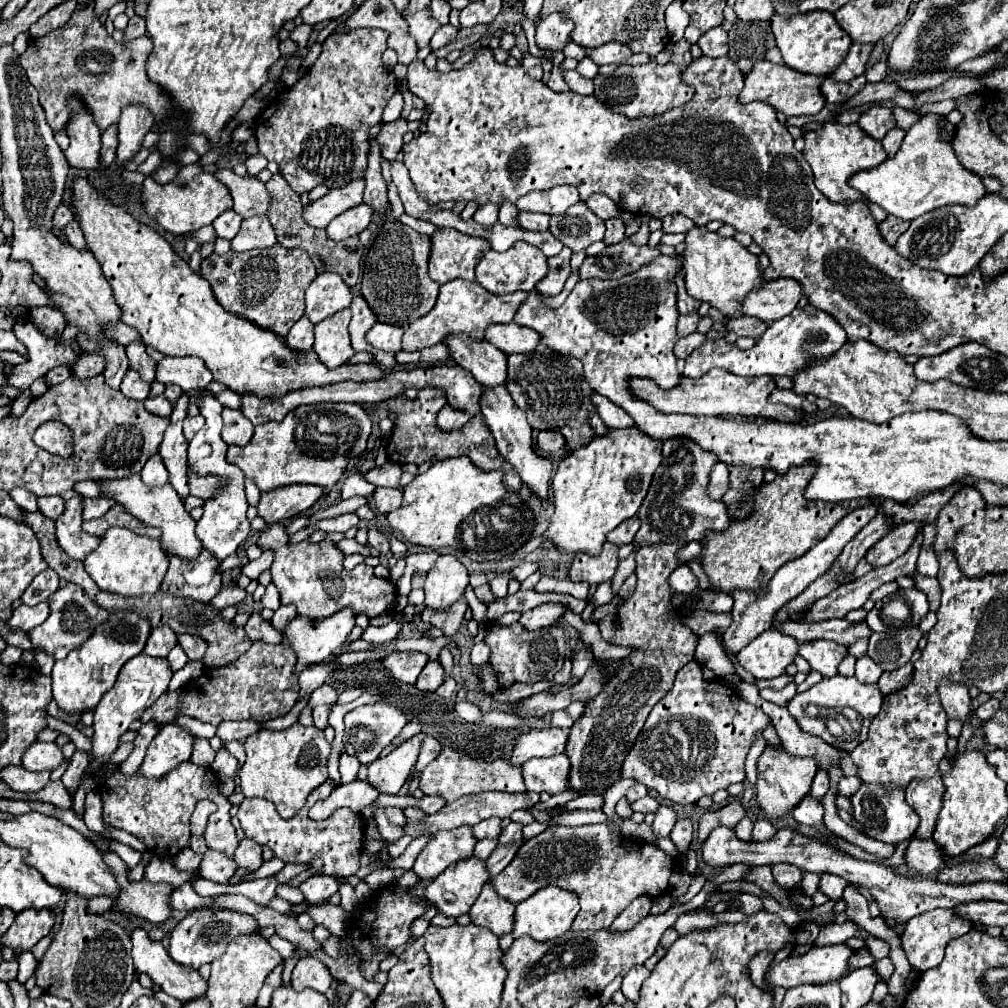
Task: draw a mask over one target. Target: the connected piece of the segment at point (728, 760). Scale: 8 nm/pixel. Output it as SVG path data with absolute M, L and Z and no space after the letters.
M692 661L678 671L672 693L668 693L668 697L662 697L654 705L640 737L636 739L622 765L622 777L636 777L636 781L654 787L666 801L678 805L694 805L704 795L714 795L718 789L728 789L728 785L744 781L744 759L758 733L762 733L768 725L772 725L772 719L768 715L742 701L736 689L726 681L706 681L702 667Z

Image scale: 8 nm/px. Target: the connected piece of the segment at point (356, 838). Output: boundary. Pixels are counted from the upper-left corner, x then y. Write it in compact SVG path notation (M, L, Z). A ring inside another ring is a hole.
M332 779L324 781L320 787L316 787L304 805L300 813L296 813L292 819L282 819L274 805L266 799L244 799L240 803L238 819L248 839L268 845L278 859L284 863L304 863L308 865L308 871L312 875L320 873L336 873L338 877L350 877L358 871L358 859L364 847L364 819L360 813L352 813L350 809L336 809L332 817L324 821L312 821L308 817L308 809L320 801L326 799L336 789L336 783Z

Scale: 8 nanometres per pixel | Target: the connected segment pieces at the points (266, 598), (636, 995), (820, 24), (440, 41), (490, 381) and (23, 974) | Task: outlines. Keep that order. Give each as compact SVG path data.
M270 583L266 589L265 594L261 599L261 603L265 608L275 611L280 607L280 595L273 583Z
M636 965L628 971L628 975L622 979L622 993L626 995L628 1001L636 1003L640 999L640 987L648 975L650 971L644 965Z
M812 11L804 15L774 15L772 17L772 33L776 37L776 47L780 49L784 63L800 73L812 73L826 77L832 73L846 57L852 39L844 33L844 29L836 23L834 15L828 11Z
M442 25L442 27L434 33L434 37L432 37L432 41L430 41L430 49L434 51L434 49L440 49L440 47L448 45L450 41L456 39L456 33L458 33L458 29L454 29L452 25Z
M466 335L446 337L444 343L450 349L452 359L472 373L472 377L488 389L504 387L508 377L508 357L494 345L484 341L472 341Z
M26 951L26 953L20 953L18 955L18 963L20 963L20 971L18 971L18 981L20 983L26 983L26 979L34 973L38 961L32 957L32 951Z

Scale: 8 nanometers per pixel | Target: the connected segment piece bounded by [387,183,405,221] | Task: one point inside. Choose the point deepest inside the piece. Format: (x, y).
(397, 206)

